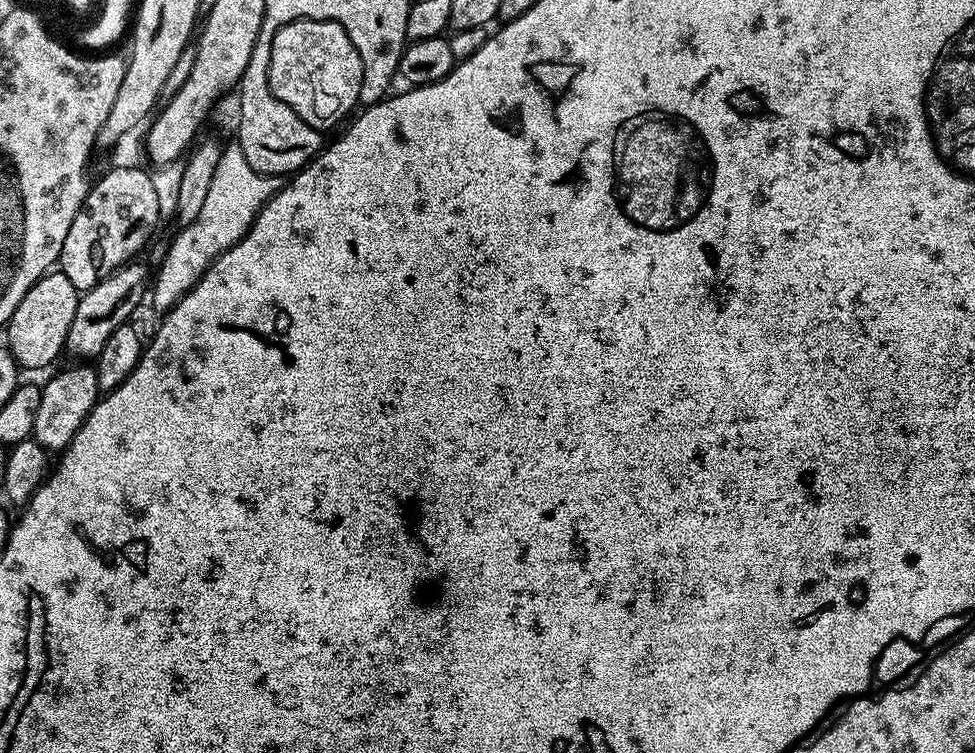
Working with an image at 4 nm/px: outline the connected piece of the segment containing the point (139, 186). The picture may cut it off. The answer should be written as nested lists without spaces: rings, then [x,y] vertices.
[[[140,168],[110,169],[89,187],[84,205],[66,234],[66,242],[62,242],[59,271],[74,282],[77,292],[89,292],[98,282],[139,257],[136,255],[147,246],[159,220],[162,215],[151,175]]]

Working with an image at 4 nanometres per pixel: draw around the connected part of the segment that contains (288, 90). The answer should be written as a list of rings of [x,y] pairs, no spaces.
[[[298,19],[275,32],[271,42],[270,69],[267,82],[271,93],[285,102],[313,131],[327,132],[359,105],[364,63],[357,47],[340,23],[333,20]]]

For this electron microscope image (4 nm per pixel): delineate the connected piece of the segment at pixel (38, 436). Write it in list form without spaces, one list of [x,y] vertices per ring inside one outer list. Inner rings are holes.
[[[76,362],[73,368],[64,368],[57,376],[52,376],[41,387],[41,401],[34,417],[31,439],[36,440],[49,453],[56,454],[68,447],[78,434],[82,422],[92,412],[102,393],[96,381],[95,367],[88,368],[84,362]]]

